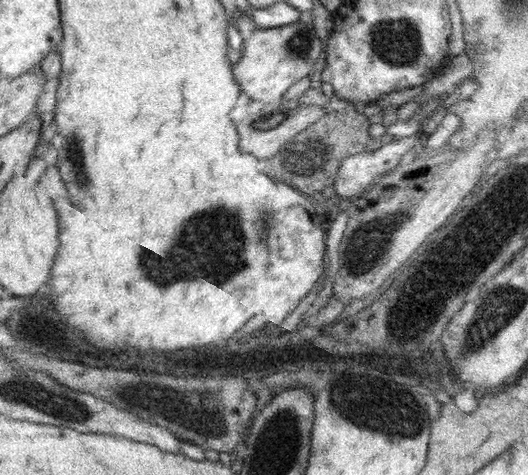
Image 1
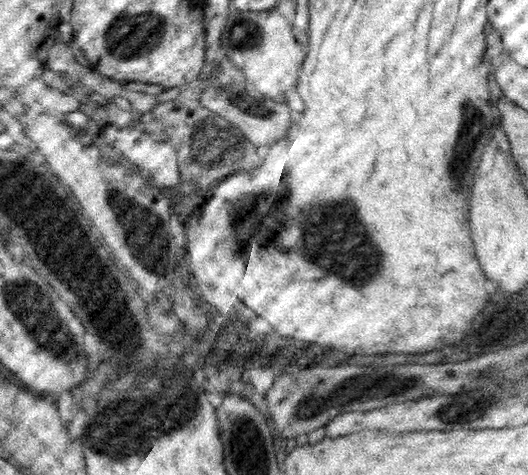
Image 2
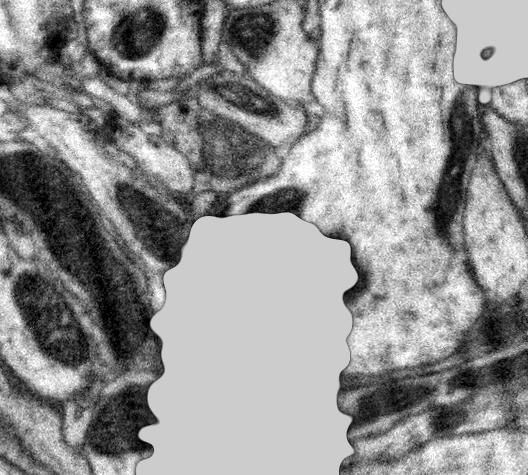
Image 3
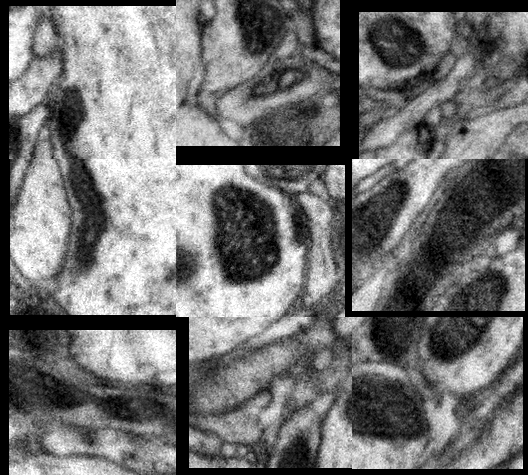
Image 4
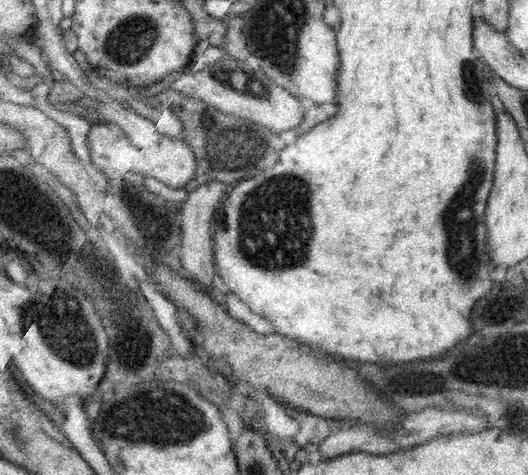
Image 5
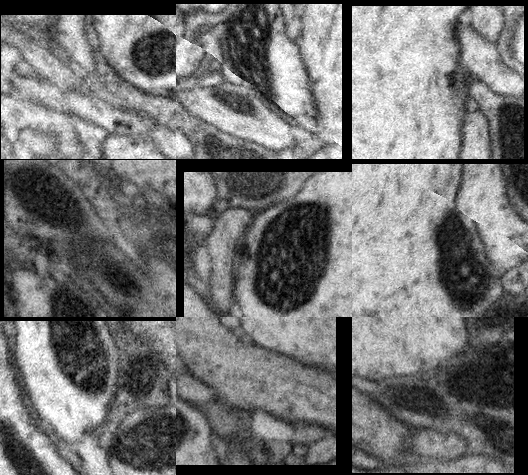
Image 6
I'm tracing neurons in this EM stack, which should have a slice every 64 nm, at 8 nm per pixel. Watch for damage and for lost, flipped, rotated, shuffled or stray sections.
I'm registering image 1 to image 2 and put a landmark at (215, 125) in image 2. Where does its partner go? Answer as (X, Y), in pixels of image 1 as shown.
(308, 139)

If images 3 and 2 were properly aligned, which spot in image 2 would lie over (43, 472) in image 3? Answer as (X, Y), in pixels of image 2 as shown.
(38, 472)

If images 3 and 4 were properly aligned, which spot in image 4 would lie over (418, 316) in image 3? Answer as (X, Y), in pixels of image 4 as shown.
(123, 309)

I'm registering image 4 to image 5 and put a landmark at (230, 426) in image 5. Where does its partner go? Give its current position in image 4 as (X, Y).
(321, 415)

